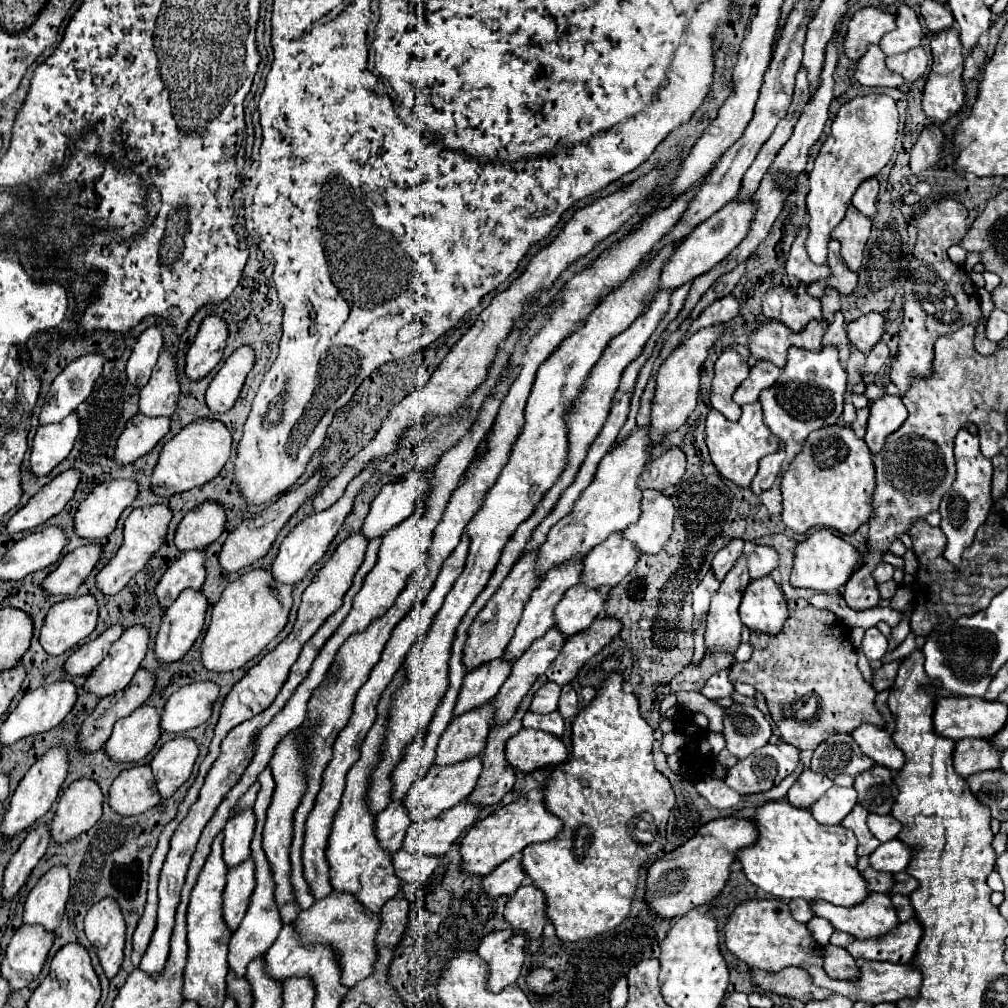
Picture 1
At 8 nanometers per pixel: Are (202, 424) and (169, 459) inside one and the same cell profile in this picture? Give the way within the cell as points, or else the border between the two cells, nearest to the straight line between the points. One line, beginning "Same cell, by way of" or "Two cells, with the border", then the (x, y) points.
Same cell, by way of (186, 444)

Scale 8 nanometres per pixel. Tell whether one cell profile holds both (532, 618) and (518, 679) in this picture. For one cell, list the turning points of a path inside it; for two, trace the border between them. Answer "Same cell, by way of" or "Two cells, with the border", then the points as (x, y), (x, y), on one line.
Two cells, with the border (512, 664), (527, 651), (531, 643), (543, 638), (547, 631), (550, 631), (554, 626)

